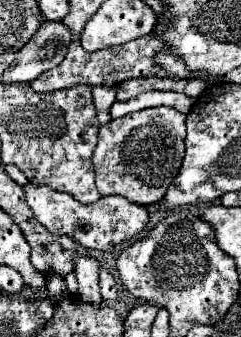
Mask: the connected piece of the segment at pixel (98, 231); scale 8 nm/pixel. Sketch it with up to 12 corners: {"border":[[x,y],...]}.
{"border":[[24,186],[36,220],[84,248],[112,252],[148,224],[124,196],[80,204]]}

